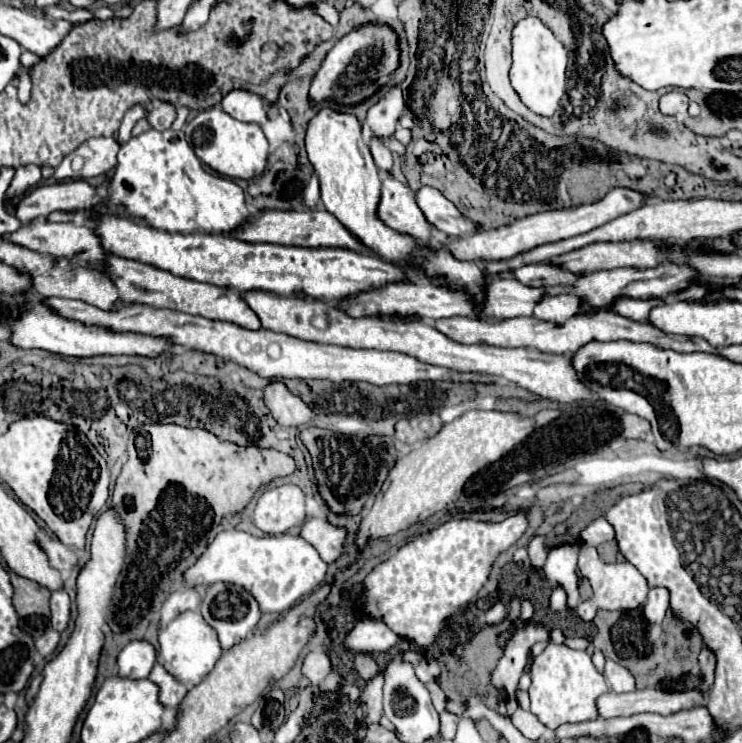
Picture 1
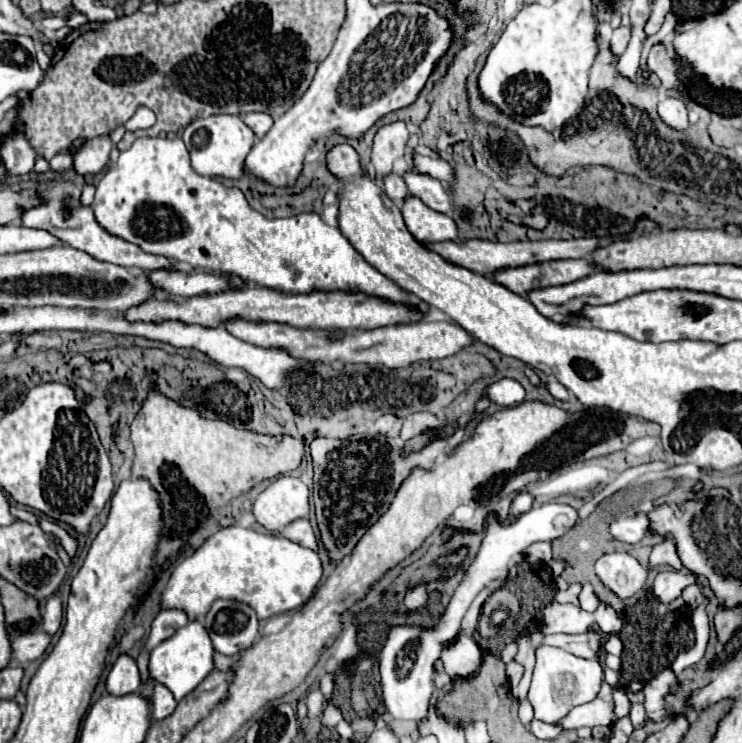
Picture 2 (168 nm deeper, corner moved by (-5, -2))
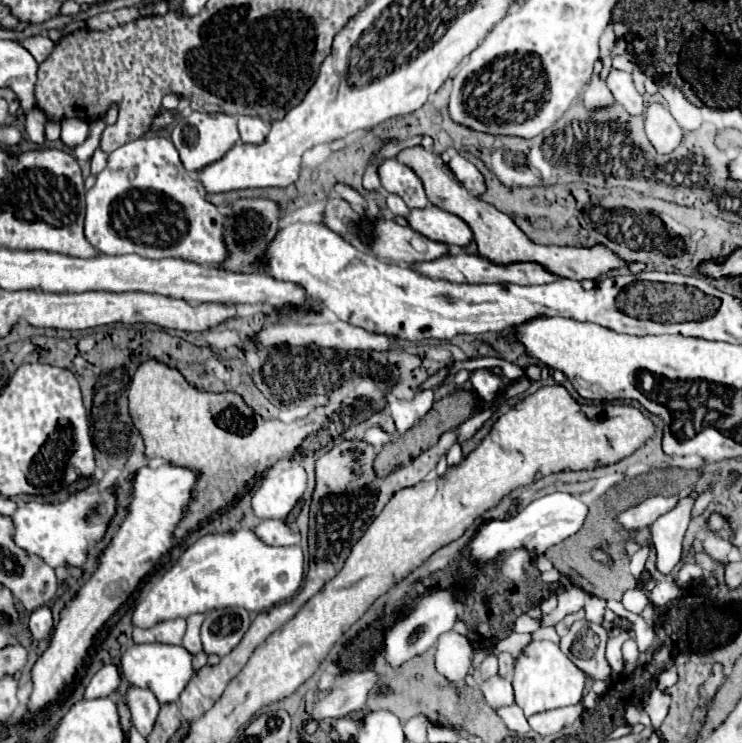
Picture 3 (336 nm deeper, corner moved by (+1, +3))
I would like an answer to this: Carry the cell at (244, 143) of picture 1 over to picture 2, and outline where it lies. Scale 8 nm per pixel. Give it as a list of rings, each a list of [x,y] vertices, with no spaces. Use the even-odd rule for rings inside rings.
[[[212,115],[206,119],[192,121],[184,133],[182,139],[190,151],[192,167],[200,175],[208,177],[226,177],[226,179],[240,179],[246,171],[246,157],[250,149],[254,147],[256,135],[252,129],[248,129],[238,115]]]

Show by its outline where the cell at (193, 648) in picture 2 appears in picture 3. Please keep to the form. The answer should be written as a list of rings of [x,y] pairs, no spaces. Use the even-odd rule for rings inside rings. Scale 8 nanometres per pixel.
[[[144,644],[130,646],[120,658],[120,674],[122,678],[138,688],[148,688],[154,692],[160,704],[176,702],[180,692],[186,688],[192,678],[192,654],[188,654],[182,646],[164,646],[164,644]]]

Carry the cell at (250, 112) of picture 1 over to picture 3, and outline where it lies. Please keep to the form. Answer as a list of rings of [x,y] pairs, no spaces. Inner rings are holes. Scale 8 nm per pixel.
[[[256,116],[238,118],[238,132],[240,132],[240,140],[244,144],[262,144],[268,136],[268,130],[270,130],[270,126]]]

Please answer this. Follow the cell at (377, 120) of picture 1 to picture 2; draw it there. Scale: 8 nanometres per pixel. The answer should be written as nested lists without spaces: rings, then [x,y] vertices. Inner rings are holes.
[[[404,121],[382,125],[376,131],[372,145],[372,163],[376,167],[376,177],[384,177],[392,171],[394,159],[404,155],[406,141],[408,141],[408,129]]]

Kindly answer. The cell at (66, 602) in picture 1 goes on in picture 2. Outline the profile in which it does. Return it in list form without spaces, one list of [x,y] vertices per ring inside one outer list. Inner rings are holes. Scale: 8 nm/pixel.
[[[52,595],[48,601],[46,601],[46,607],[44,607],[44,629],[54,635],[62,625],[62,599],[58,595]]]

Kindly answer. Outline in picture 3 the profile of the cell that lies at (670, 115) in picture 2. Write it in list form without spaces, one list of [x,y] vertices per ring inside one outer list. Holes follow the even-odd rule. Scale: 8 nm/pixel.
[[[662,104],[648,106],[644,132],[658,154],[670,154],[682,140],[682,128]]]

